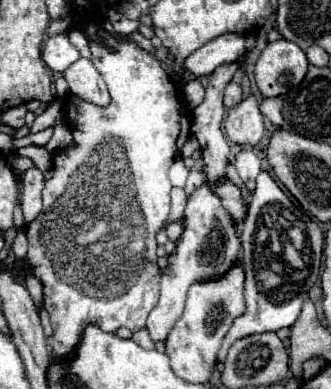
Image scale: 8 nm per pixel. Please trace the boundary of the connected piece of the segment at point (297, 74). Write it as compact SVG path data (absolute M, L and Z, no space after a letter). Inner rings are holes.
M288 40L268 42L262 50L256 68L254 80L264 98L286 94L292 86L298 86L308 70L308 58L300 46Z

